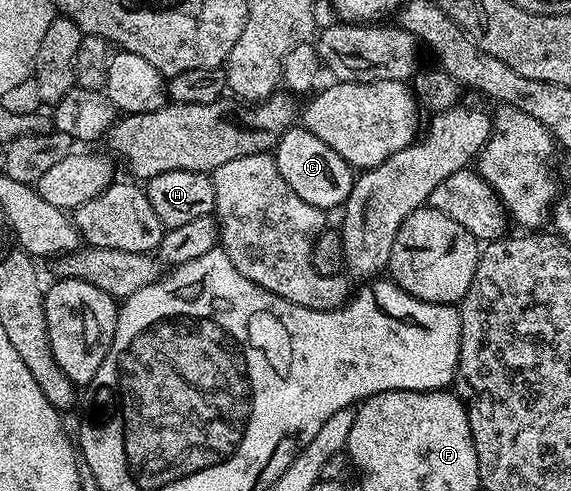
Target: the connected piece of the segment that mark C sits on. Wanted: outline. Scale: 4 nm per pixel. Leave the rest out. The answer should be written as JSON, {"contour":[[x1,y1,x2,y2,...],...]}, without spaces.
{"contour":[[294,124,279,135,275,157,283,180,287,180,295,196,326,212,332,212,336,206,337,209,344,207,355,181,354,167,345,162,343,156,339,156,330,146,323,144,319,136,306,130,304,125]]}

